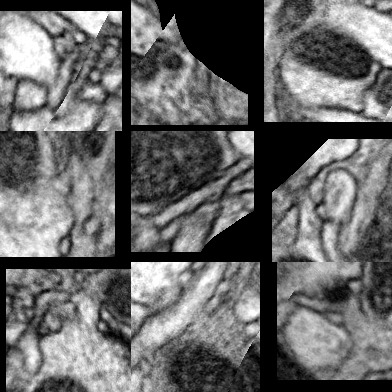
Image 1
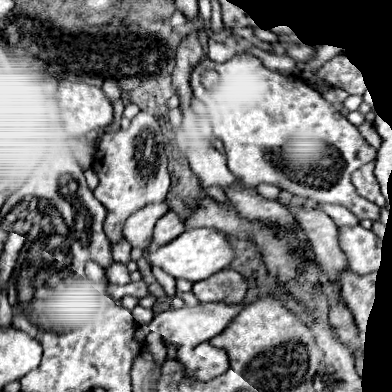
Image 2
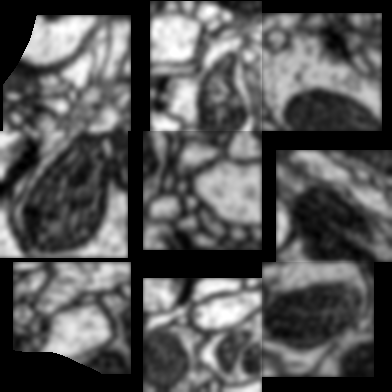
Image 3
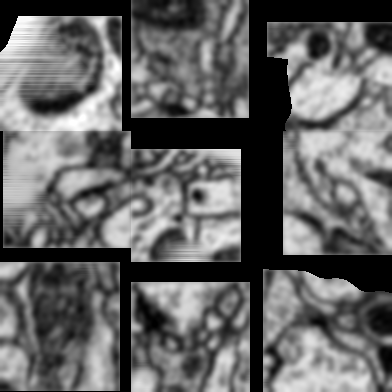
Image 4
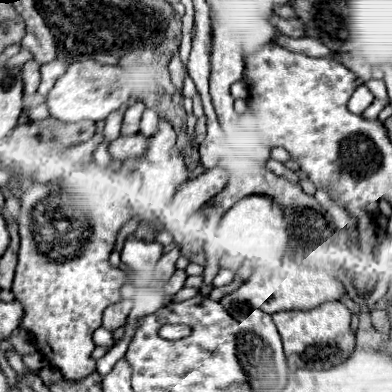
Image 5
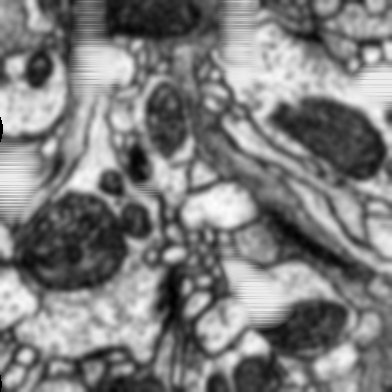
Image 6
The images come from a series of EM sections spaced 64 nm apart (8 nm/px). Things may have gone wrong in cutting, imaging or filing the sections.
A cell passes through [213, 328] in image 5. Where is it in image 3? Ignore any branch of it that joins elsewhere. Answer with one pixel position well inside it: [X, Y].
[250, 350]

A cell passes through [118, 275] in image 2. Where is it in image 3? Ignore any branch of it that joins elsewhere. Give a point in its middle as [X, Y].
[166, 207]

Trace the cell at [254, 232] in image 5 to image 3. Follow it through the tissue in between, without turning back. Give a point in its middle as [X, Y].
[238, 194]

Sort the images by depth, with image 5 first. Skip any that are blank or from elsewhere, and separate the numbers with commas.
5, 4, 1, 2, 6, 3

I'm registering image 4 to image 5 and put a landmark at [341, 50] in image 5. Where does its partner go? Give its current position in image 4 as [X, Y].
[376, 345]

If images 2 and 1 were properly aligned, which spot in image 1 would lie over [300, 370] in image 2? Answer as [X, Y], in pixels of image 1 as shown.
[316, 39]

